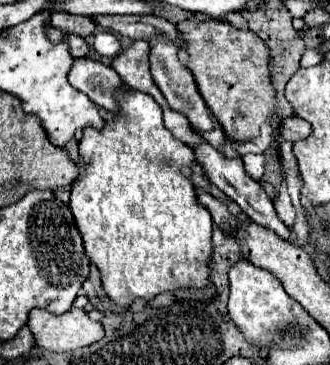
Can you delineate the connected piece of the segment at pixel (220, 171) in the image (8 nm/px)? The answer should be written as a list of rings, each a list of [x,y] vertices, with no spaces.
[[[199,144],[197,148],[193,148],[193,152],[195,152],[195,164],[197,166],[201,166],[203,168],[203,172],[205,172],[205,176],[209,178],[209,182],[213,184],[213,186],[217,186],[225,196],[229,196],[233,202],[237,202],[239,204],[239,208],[253,220],[253,222],[257,222],[257,224],[261,224],[261,226],[265,226],[265,228],[269,228],[269,230],[273,230],[273,232],[277,232],[283,240],[289,240],[289,228],[279,220],[279,216],[277,216],[277,212],[275,212],[275,208],[273,208],[273,202],[271,202],[271,198],[265,194],[265,190],[261,188],[261,184],[257,182],[257,180],[253,180],[247,172],[245,172],[245,168],[243,168],[243,160],[237,156],[237,158],[227,158],[225,154],[221,154],[219,150],[215,150],[211,144]]]

